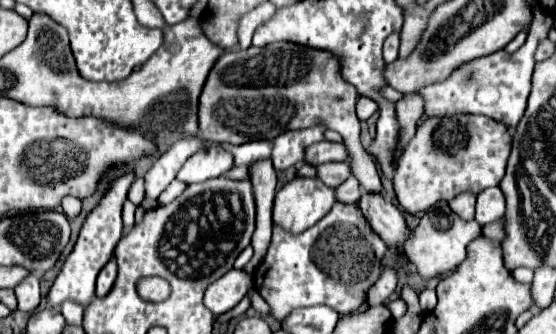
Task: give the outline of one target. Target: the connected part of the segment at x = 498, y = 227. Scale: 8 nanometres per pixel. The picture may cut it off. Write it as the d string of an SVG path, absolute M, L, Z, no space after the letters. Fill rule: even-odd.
M496 220L496 222L492 222L492 224L486 224L486 226L482 228L482 232L484 232L488 238L492 238L494 242L498 242L498 244L502 244L502 240L504 240L502 220Z

